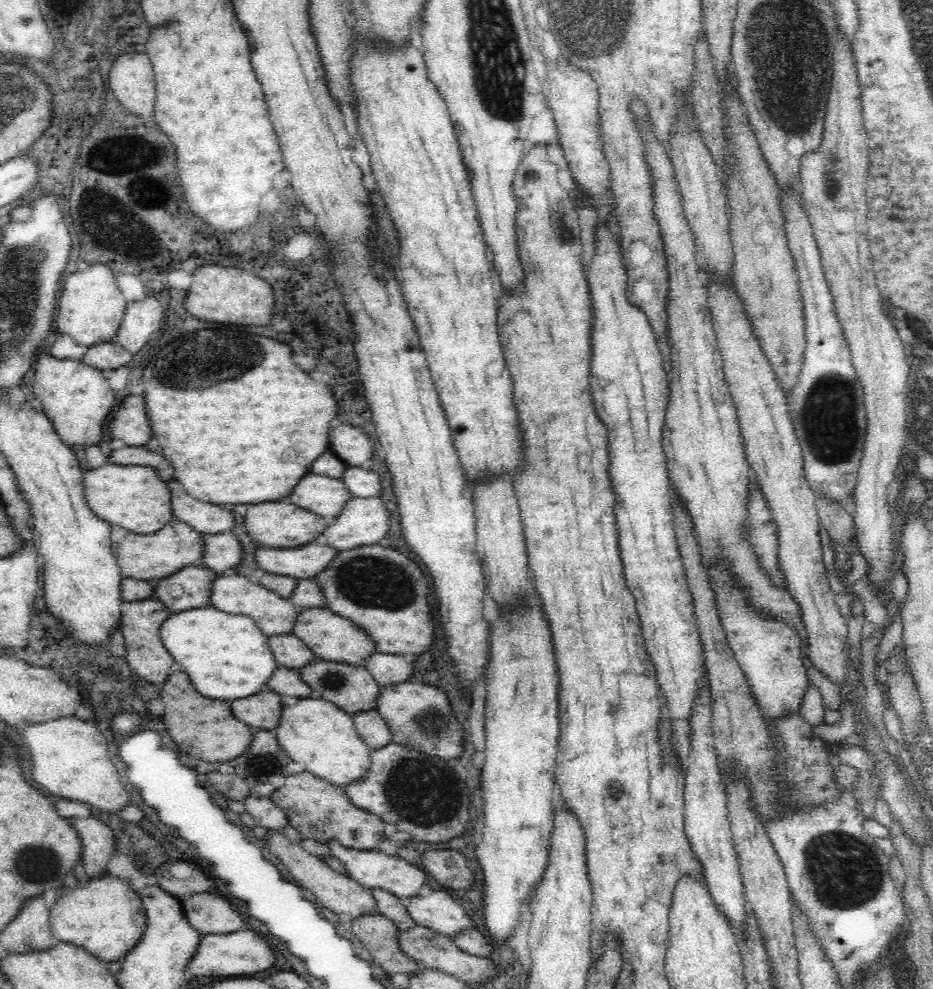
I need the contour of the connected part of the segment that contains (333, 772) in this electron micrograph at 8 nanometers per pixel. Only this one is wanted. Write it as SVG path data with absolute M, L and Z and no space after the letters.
M295 698L282 704L275 730L276 740L291 760L304 764L304 770L334 786L344 786L362 778L370 768L371 748L352 727L352 715L322 699Z

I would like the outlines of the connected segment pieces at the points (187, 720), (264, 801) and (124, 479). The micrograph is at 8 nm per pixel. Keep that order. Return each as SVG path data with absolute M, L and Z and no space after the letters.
M178 668L173 669L163 682L160 697L164 703L162 717L166 722L167 732L178 744L180 752L182 752L182 742L190 742L190 756L206 760L206 762L223 763L240 756L252 742L254 729L232 716L228 702L210 700L194 692L186 672L176 672L176 670Z
M248 795L244 798L245 812L254 818L255 824L267 830L282 832L287 823L283 810L276 806L269 797Z
M106 463L85 472L84 499L90 510L108 524L118 525L139 535L158 532L172 518L170 490L166 482L156 476L148 466L116 466Z

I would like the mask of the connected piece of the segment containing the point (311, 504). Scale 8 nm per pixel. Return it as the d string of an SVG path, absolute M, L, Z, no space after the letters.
M306 474L286 498L290 504L320 516L338 516L342 505L352 496L340 479Z

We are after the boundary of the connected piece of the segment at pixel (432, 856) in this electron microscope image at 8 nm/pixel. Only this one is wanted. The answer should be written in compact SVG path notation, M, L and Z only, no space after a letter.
M428 850L420 854L420 866L436 881L450 888L470 888L474 874L466 866L466 858L456 850Z

